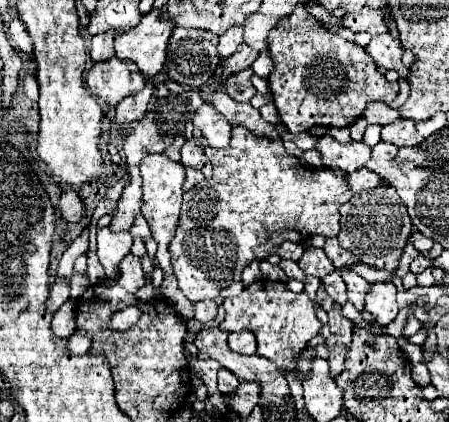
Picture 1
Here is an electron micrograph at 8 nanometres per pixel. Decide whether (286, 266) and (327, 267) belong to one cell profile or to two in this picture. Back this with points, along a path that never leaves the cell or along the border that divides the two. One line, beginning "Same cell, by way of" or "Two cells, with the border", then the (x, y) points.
Two cells, with the border (298, 263), (300, 269), (302, 269), (302, 271), (304, 271), (304, 273), (307, 276)

